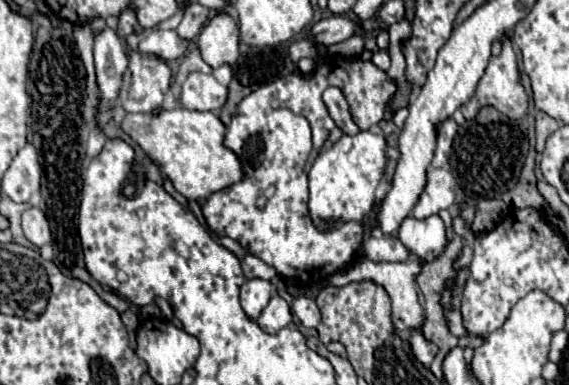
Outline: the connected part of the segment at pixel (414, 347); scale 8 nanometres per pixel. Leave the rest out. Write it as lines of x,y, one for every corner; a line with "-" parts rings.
415,327
411,329
411,337
409,337
409,347
413,357
423,363
425,367
431,365
431,361
435,359
435,355
439,353
439,347
433,341
427,341
423,335
423,327

